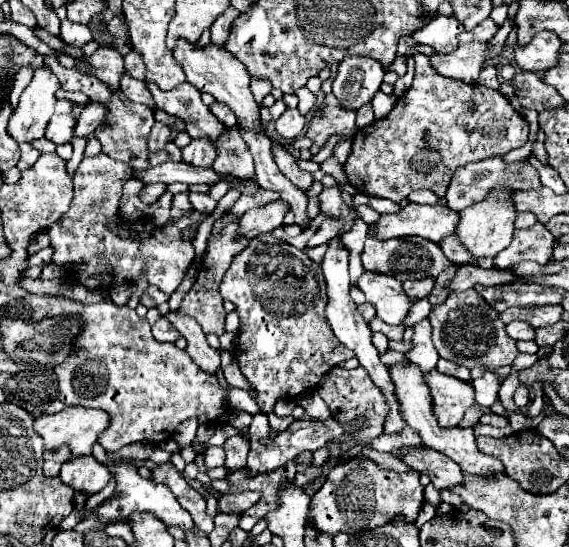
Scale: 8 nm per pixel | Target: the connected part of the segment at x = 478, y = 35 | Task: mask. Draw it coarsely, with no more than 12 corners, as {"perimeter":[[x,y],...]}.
{"perimeter":[[488,17],[480,27],[464,31],[460,43],[490,41],[498,25]]}

